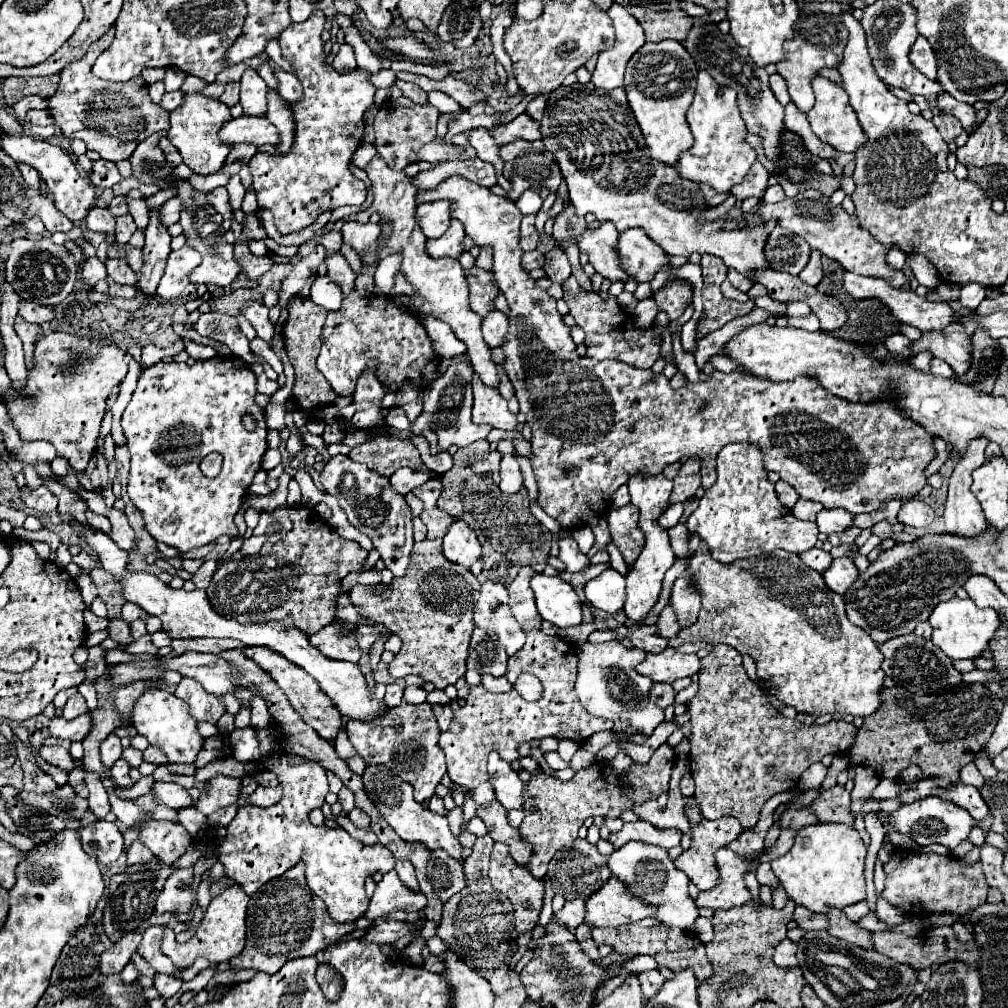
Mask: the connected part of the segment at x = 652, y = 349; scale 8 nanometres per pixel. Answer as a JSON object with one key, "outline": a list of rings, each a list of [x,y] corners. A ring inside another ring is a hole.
{"outline":[[[567,280],[563,284],[565,290],[565,304],[569,306],[569,314],[575,318],[575,322],[585,330],[585,346],[587,356],[595,360],[615,358],[619,362],[625,362],[635,368],[651,368],[655,360],[659,358],[661,338],[653,334],[653,328],[649,330],[637,330],[633,318],[629,318],[625,312],[621,312],[617,300],[613,296],[607,298],[607,302],[599,296],[599,292],[585,292],[577,280]]]}

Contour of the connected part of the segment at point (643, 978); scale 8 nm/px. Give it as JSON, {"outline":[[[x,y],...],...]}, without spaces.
{"outline":[[[647,970],[647,972],[639,974],[639,982],[643,988],[645,1000],[651,1000],[651,998],[655,998],[655,992],[659,992],[661,986],[665,984],[665,978],[659,974],[659,970]]]}

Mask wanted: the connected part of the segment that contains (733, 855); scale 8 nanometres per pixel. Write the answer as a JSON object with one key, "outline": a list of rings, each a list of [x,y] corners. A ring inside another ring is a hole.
{"outline":[[[723,848],[717,850],[717,862],[719,862],[719,872],[721,880],[719,886],[715,886],[709,892],[699,892],[695,904],[697,906],[707,906],[713,910],[727,910],[733,906],[743,906],[751,900],[751,892],[743,880],[743,876],[751,870],[751,864],[759,864],[759,854],[753,856],[739,856],[737,852]]]}

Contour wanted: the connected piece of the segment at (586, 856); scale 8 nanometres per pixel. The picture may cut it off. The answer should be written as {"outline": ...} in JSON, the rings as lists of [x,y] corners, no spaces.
{"outline":[[[577,838],[571,844],[571,848],[563,850],[557,858],[549,862],[547,878],[553,882],[555,894],[561,894],[567,900],[575,900],[575,898],[589,898],[591,894],[595,894],[611,878],[611,870],[607,866],[607,856],[599,854],[599,850],[587,840]]]}

